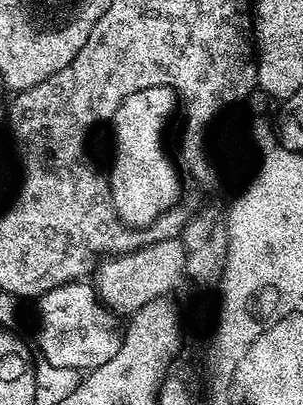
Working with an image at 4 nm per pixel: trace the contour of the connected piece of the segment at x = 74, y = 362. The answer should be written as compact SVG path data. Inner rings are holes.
M71 279L47 288L37 298L42 312L41 360L52 367L89 371L108 363L120 351L123 330L118 329L119 318L109 311L96 296L95 286L86 279Z

